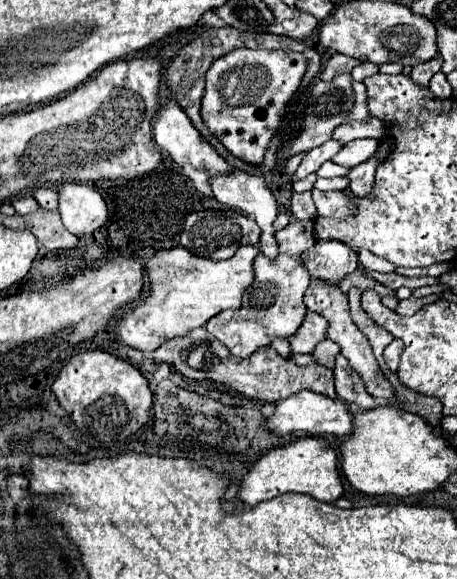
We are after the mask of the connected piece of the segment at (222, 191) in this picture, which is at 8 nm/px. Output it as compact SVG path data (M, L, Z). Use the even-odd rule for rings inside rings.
M235 170L229 178L213 178L211 182L213 186L213 194L215 198L225 204L227 208L239 212L239 214L245 214L249 216L251 220L255 220L261 228L263 228L263 234L261 234L261 242L259 242L259 248L263 252L263 256L275 260L277 258L277 240L275 240L275 220L277 220L277 200L273 196L273 192L267 188L265 180L261 176L251 176L251 174L245 174L245 172L239 172Z

